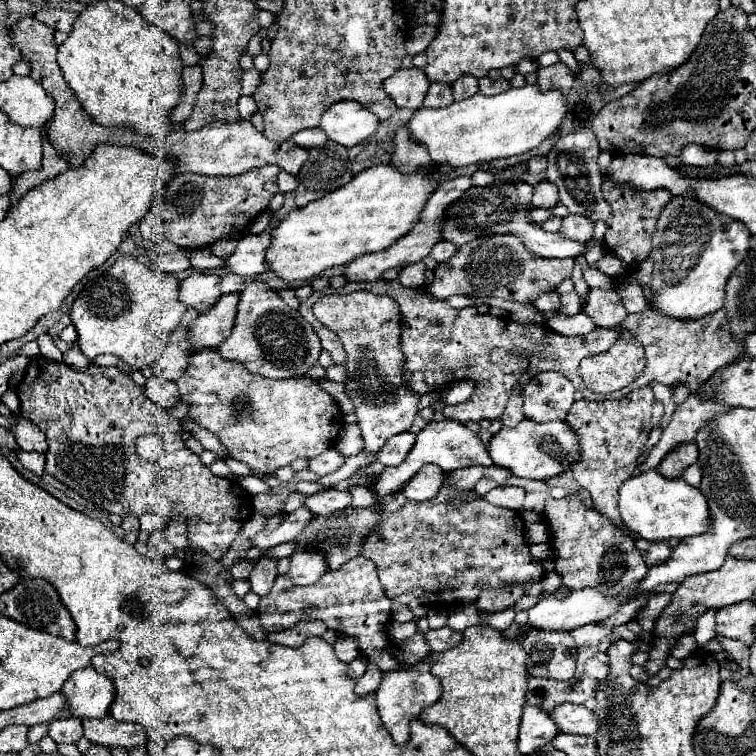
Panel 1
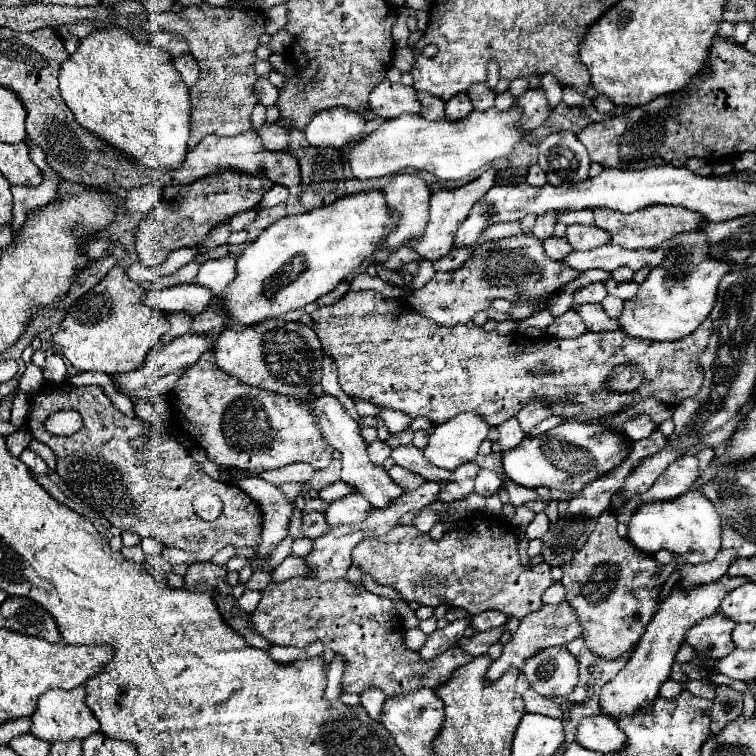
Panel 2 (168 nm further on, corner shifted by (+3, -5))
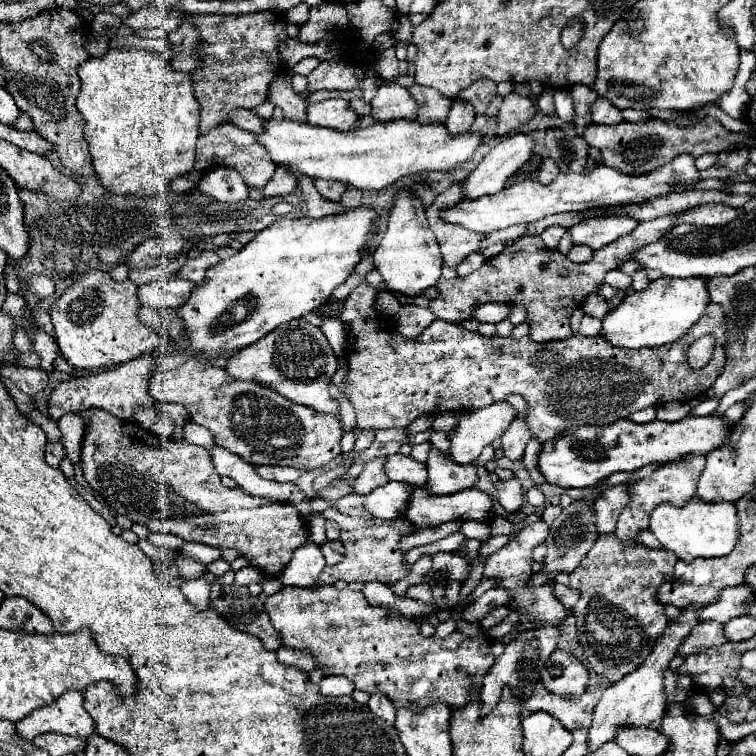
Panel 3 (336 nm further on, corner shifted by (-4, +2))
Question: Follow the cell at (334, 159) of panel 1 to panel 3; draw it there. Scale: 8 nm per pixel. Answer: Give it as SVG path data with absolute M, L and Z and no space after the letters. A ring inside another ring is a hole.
M315 180L315 188L323 198L327 198L331 202L339 202L339 198L345 192L347 186L345 184L335 184L331 180Z

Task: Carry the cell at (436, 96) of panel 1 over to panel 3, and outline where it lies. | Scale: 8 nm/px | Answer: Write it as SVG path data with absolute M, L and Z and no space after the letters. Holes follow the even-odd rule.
M413 84L409 88L409 94L417 102L417 122L419 124L443 124L449 110L451 110L451 100L445 96L439 96L435 88L423 88L419 84Z

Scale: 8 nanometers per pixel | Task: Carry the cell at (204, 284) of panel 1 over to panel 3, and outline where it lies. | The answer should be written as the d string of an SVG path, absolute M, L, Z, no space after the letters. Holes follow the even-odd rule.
M165 278L139 286L137 296L141 304L151 308L179 308L179 304L187 300L187 292L191 292L189 280Z

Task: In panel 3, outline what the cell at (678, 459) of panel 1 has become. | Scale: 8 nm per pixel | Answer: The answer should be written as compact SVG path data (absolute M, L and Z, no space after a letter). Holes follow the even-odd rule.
M687 456L675 464L661 466L655 472L651 472L649 476L645 476L643 480L635 482L629 488L629 504L623 508L623 512L619 514L619 520L617 520L617 530L615 530L617 538L623 544L639 544L637 536L643 528L649 528L649 518L651 518L653 508L663 502L669 502L677 508L685 506L695 496L695 488L697 488L703 468L705 468L705 456Z

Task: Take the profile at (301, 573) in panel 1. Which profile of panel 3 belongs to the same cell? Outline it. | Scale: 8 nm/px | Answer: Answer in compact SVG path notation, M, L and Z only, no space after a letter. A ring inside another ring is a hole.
M437 448L431 450L427 466L429 466L427 486L433 494L453 494L465 488L473 488L475 482L479 480L475 464L459 466L447 460Z

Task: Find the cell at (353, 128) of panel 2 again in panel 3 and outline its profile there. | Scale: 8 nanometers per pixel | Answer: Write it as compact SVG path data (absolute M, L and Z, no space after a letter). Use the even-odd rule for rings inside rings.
M329 98L307 108L307 120L315 126L335 128L335 130L351 130L357 122L357 112L351 108L347 100Z

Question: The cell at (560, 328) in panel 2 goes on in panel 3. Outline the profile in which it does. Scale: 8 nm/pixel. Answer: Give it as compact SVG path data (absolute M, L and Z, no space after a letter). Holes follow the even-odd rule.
M585 314L583 320L581 320L581 326L579 326L579 332L585 334L585 336L595 336L595 334L599 334L599 332L601 332L601 320Z

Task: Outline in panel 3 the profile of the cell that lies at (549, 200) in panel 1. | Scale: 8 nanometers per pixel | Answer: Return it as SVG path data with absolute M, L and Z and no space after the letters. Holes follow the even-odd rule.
M551 226L551 228L547 228L547 230L541 234L541 240L545 242L545 246L547 246L549 250L557 250L559 240L561 240L561 236L563 236L565 232L567 232L567 230L565 230L563 226Z

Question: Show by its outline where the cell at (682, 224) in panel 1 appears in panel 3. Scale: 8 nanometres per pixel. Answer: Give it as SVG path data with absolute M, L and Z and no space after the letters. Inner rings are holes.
M661 278L653 280L643 292L629 292L621 304L607 314L603 320L601 334L611 346L619 348L655 348L671 344L687 334L687 330L703 316L709 304L705 280L675 280Z

